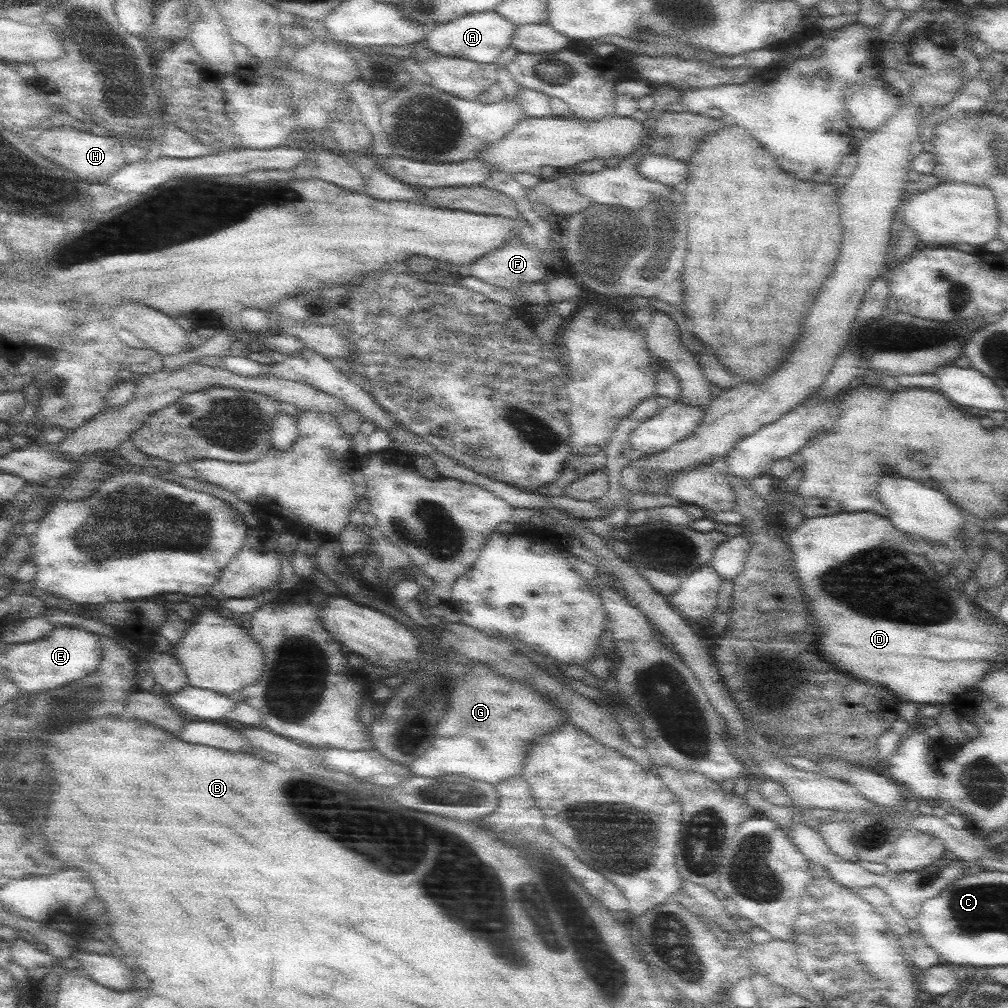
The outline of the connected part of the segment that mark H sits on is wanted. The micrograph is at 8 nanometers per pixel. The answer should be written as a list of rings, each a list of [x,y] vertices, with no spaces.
[[[58,126],[52,130],[42,132],[34,140],[34,148],[56,162],[60,166],[73,170],[77,177],[88,179],[91,184],[105,184],[105,182],[114,176],[121,168],[127,165],[127,152],[125,144],[122,144],[118,138],[112,136],[97,136],[96,132],[80,132],[72,126]]]

